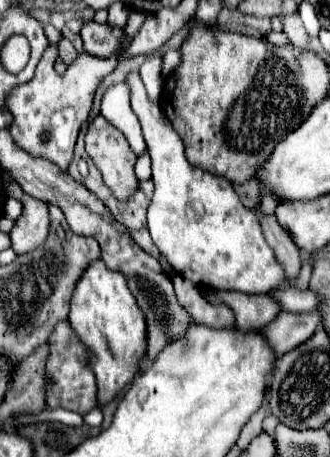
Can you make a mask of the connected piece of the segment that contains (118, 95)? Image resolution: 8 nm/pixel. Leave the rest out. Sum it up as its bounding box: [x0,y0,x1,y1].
[101,85,146,155]

